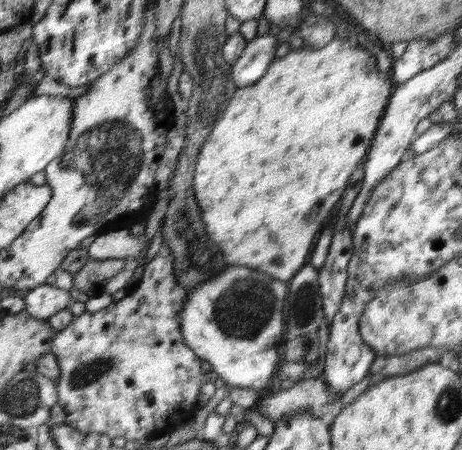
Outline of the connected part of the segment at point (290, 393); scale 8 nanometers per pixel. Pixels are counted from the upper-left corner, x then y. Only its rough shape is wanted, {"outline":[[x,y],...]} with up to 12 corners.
{"outline":[[369,374],[343,394],[332,394],[324,375],[266,391],[259,413],[273,423],[286,412],[337,416],[369,387]]}

